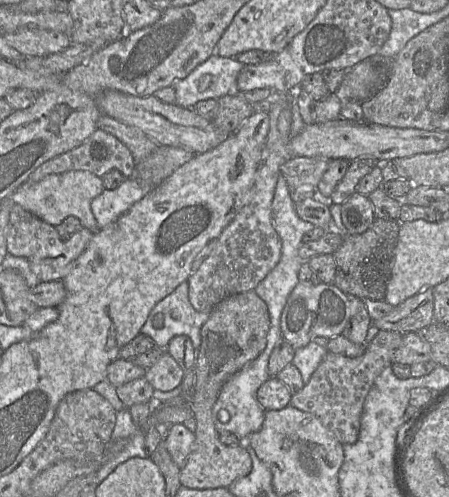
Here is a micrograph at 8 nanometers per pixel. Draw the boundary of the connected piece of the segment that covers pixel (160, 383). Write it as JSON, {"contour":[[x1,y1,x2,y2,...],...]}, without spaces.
{"contour":[[165,351,159,360,146,370,144,377,156,391,167,392,181,385,184,373,175,359]]}

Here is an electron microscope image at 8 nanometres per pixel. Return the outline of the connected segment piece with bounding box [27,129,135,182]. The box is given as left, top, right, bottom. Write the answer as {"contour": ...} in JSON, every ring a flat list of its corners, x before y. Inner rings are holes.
{"contour":[[97,129,81,145,40,165,28,178,28,182,38,182,51,174,69,171,88,171,102,177,112,169,119,170,126,178,135,176,135,161,130,150,112,134]]}

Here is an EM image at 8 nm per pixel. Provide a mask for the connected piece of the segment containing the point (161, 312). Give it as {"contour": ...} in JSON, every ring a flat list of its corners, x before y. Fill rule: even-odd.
{"contour":[[186,280,150,311,141,333,150,336,156,347,165,349,170,340,178,335,188,336,196,350,200,346,201,327,208,314,193,308,188,291,189,284]]}

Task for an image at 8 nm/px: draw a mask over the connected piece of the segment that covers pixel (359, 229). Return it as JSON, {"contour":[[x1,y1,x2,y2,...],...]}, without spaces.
{"contour":[[355,191,342,205,341,218,348,234,362,234,374,222,375,214,368,195]]}

